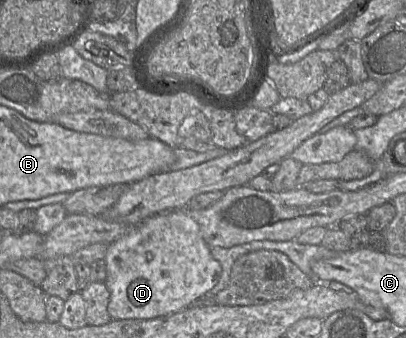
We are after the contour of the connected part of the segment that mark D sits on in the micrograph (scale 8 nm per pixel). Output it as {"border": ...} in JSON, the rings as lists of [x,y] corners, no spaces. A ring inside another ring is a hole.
{"border":[[[185,209],[171,210],[156,214],[141,224],[131,228],[127,234],[110,244],[105,260],[107,270],[105,282],[110,291],[108,312],[113,320],[153,319],[187,309],[193,301],[199,299],[208,291],[212,290],[218,284],[222,274],[221,264],[211,255],[210,247],[206,244],[203,237],[201,236],[198,223],[187,215]]]}

